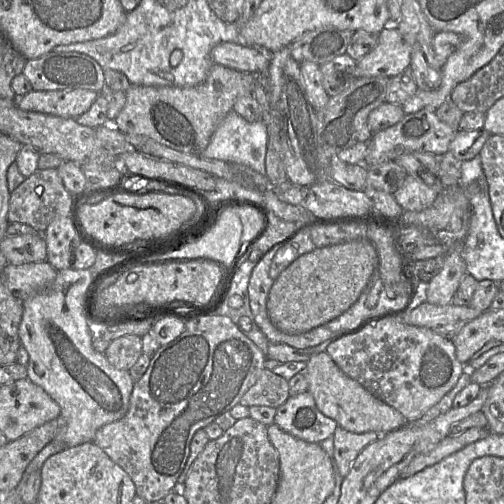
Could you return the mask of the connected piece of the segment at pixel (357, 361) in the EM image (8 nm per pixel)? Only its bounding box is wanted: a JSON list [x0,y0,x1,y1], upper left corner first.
[326,314,465,422]

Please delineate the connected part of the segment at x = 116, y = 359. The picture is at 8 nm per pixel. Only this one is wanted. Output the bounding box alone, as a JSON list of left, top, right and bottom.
[104,335,142,371]

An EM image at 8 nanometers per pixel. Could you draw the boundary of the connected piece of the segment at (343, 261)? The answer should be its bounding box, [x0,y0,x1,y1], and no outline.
[267,240,378,334]

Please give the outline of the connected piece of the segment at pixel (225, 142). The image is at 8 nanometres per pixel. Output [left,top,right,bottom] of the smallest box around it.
[203,111,267,175]

